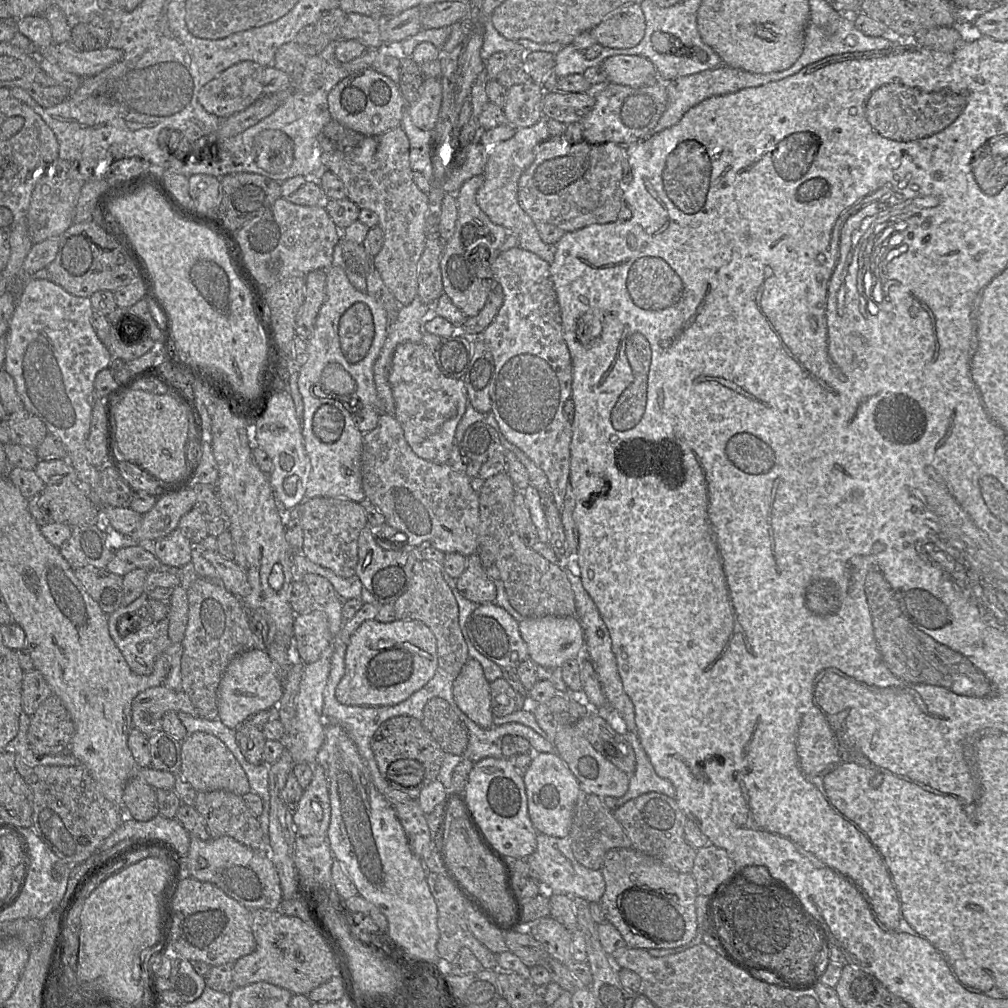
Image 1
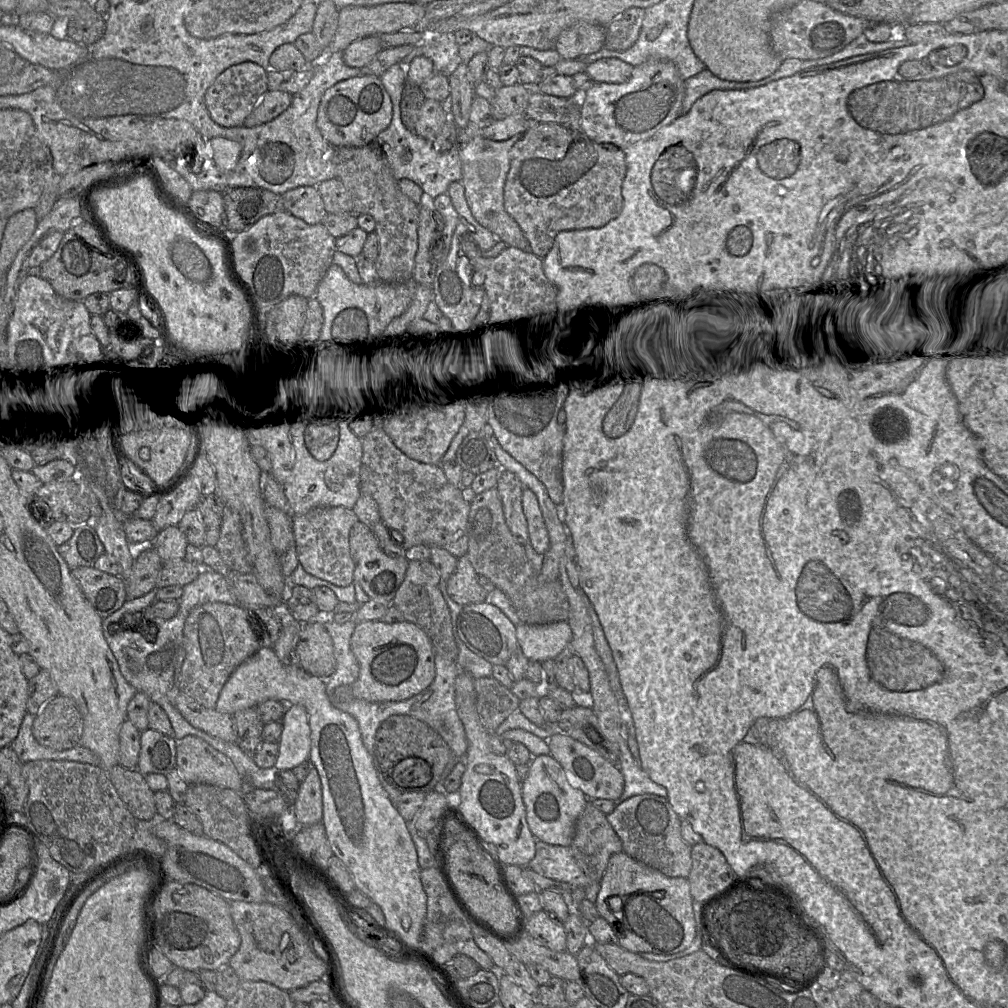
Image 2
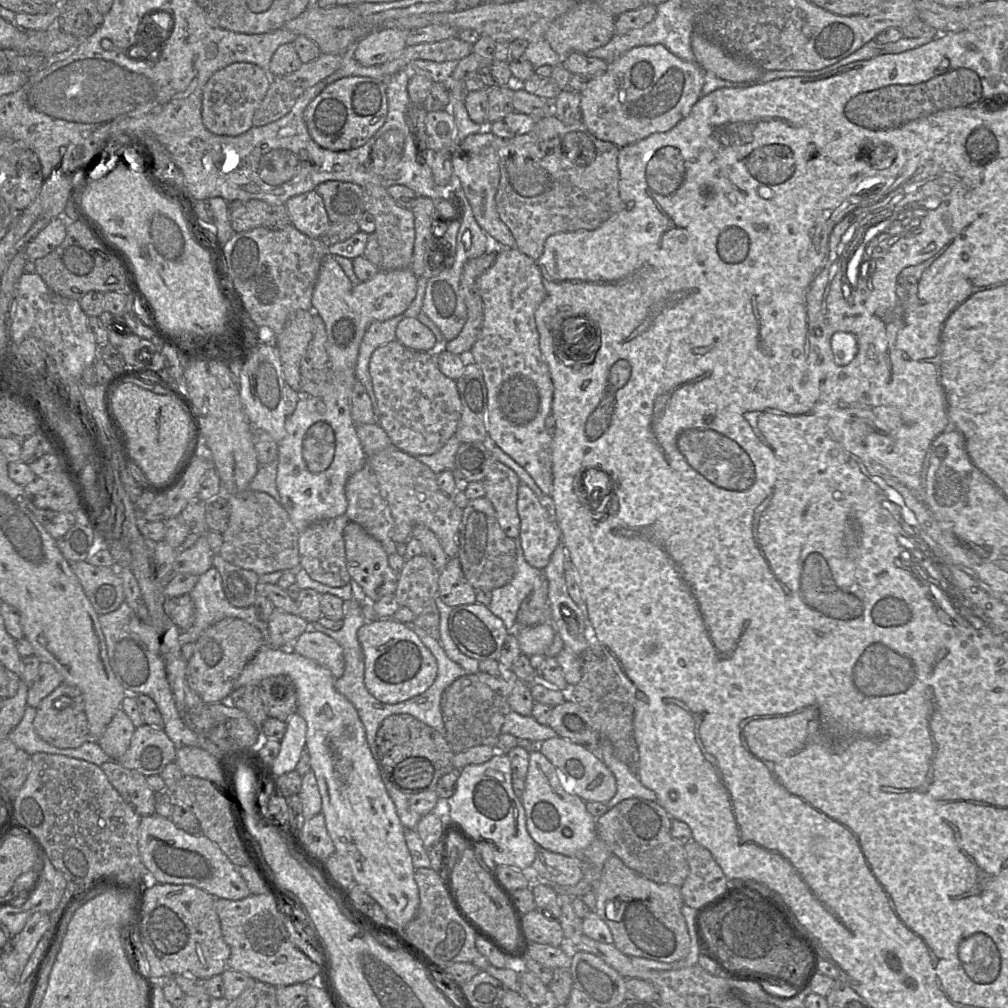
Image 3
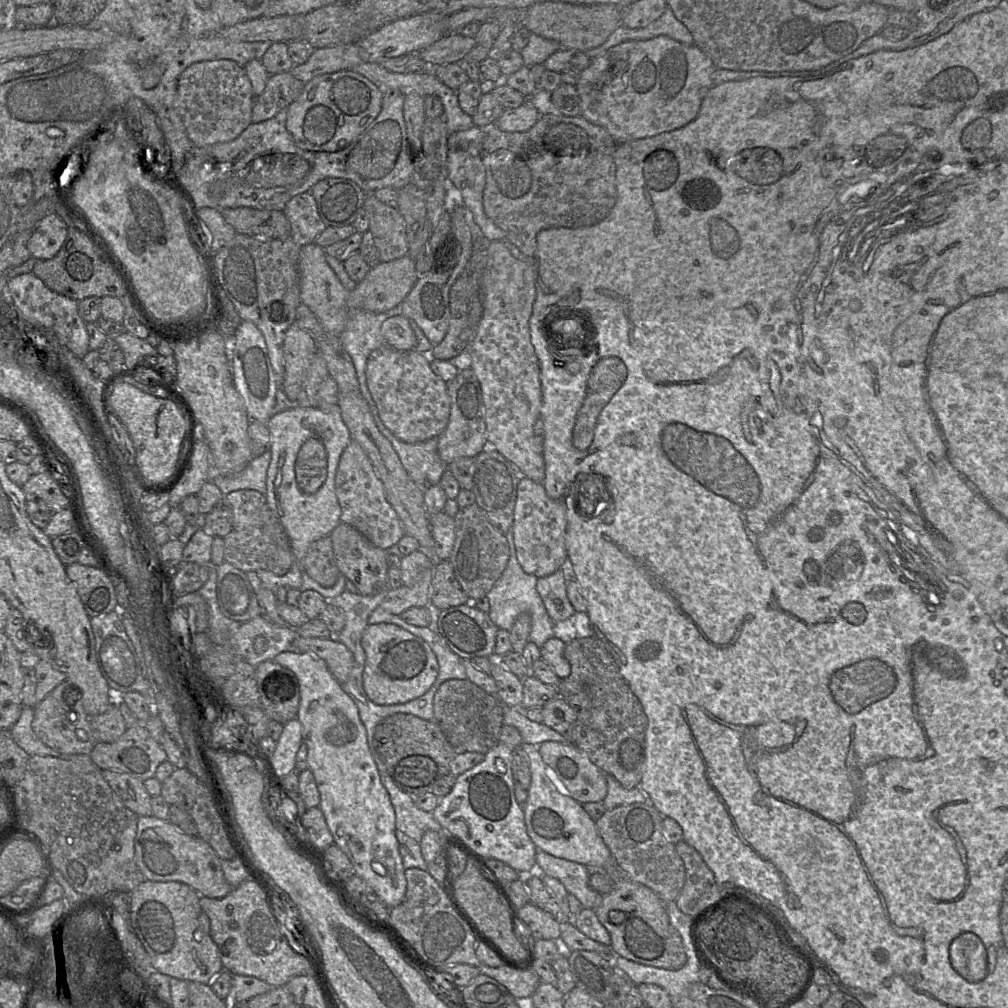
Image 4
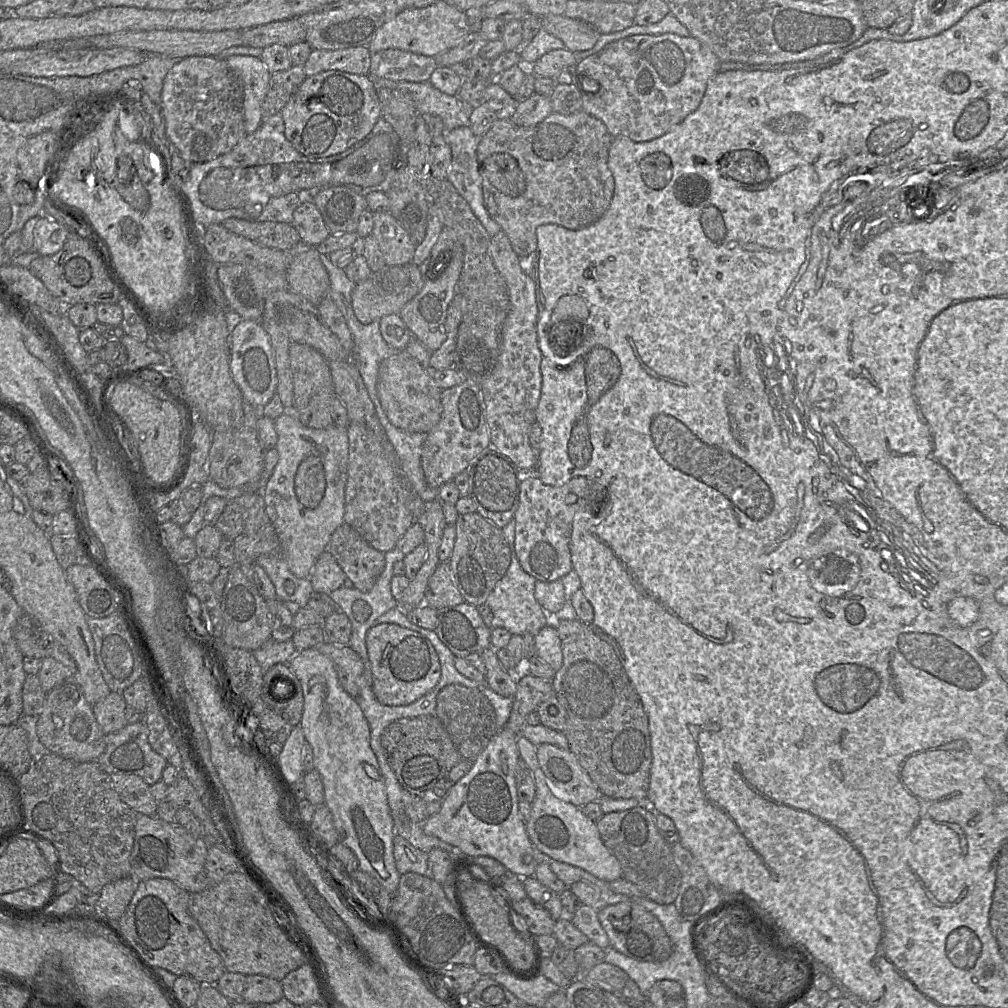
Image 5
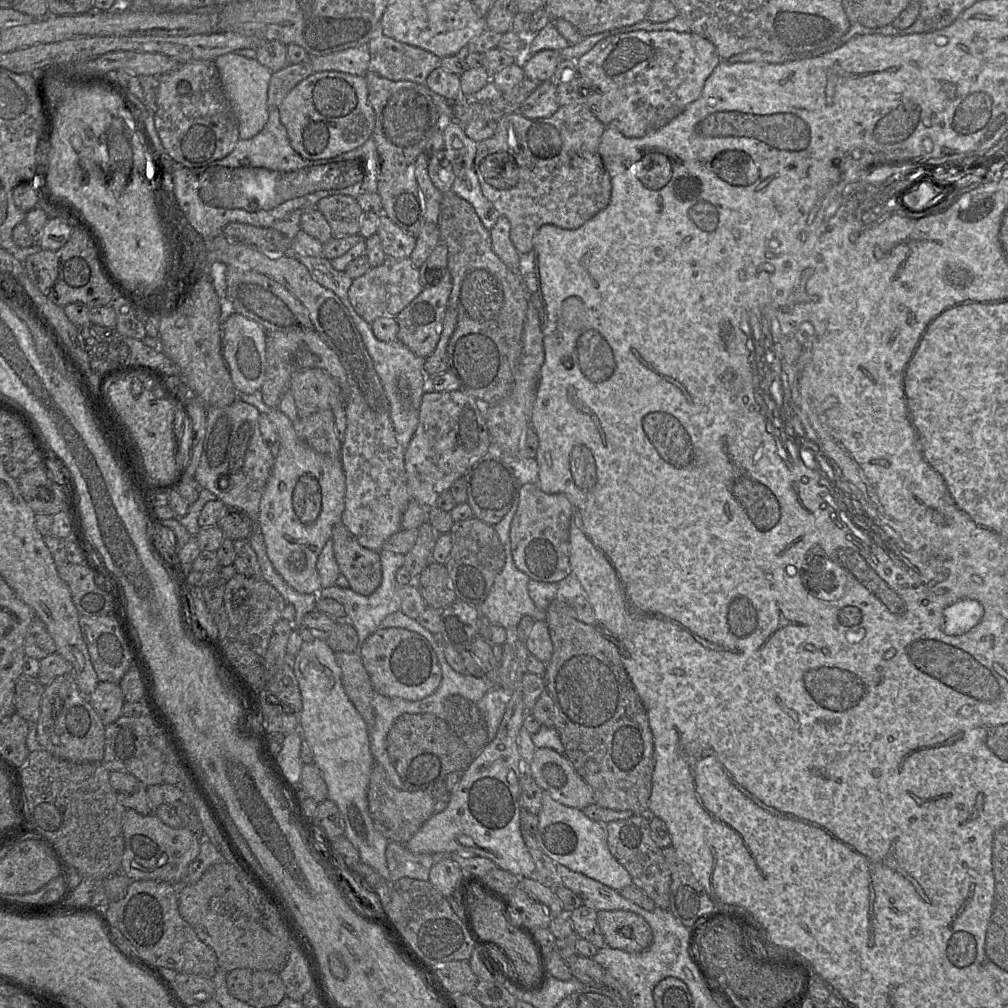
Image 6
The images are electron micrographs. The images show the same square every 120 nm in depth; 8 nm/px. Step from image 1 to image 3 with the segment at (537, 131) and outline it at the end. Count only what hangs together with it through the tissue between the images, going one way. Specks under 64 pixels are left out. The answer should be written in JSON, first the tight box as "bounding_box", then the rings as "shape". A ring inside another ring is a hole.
{"bounding_box":[451,129,516,248],"shape":[[[483,129],[481,133],[467,136],[454,149],[451,162],[455,183],[463,190],[480,228],[486,235],[493,237],[502,248],[516,248],[516,241],[509,228],[500,219],[495,203],[495,195],[500,181],[498,151],[505,141],[491,131]]]}

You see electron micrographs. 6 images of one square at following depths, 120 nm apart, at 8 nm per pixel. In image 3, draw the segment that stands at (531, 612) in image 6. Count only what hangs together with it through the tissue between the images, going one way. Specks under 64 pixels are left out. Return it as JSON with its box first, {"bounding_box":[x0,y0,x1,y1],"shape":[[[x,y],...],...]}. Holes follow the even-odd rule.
{"bounding_box":[487,539,542,632],"shape":[[[519,539],[513,540],[516,546],[515,574],[508,584],[491,591],[491,602],[487,606],[495,616],[503,621],[509,632],[515,630],[520,604],[533,590],[542,573],[542,570],[527,563]]]}

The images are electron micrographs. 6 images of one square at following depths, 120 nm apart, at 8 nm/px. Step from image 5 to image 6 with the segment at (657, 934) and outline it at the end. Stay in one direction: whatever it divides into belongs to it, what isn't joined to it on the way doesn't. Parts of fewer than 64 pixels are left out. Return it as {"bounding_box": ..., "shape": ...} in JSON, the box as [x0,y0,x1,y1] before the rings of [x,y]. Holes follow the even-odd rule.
{"bounding_box":[597,910,653,953],"shape":[[[623,910],[597,911],[597,923],[606,946],[640,953],[653,942],[653,932],[641,916]]]}

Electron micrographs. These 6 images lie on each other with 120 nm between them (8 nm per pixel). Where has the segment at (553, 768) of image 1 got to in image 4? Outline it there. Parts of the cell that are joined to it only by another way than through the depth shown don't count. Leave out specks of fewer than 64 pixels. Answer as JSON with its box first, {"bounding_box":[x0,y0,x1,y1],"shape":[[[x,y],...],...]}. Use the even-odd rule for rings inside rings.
{"bounding_box":[520,742,611,869],"shape":[[[522,742],[520,747],[528,756],[531,773],[527,800],[523,806],[524,822],[527,834],[537,850],[576,862],[588,869],[604,868],[611,863],[611,852],[597,831],[596,821],[585,812],[583,804],[578,803],[571,796],[562,795],[548,779],[548,768],[539,754],[539,745]]]}

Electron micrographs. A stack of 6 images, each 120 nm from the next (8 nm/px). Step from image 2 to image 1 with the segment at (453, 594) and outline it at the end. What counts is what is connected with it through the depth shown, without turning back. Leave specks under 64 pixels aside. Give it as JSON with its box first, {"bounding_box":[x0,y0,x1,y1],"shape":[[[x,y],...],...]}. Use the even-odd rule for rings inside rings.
{"bounding_box":[456,553,496,604],"shape":[[[477,553],[467,557],[464,572],[456,579],[459,593],[477,604],[493,603],[496,599],[496,586],[484,572]]]}

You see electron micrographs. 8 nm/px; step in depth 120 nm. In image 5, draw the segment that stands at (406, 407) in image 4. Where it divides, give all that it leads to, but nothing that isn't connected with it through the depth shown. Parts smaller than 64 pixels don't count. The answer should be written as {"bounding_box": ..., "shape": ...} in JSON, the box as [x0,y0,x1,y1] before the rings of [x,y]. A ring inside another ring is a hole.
{"bounding_box":[376,351,442,433],"shape":[[[406,351],[395,352],[380,363],[376,387],[387,418],[397,428],[410,433],[428,433],[439,422],[442,390],[435,385],[430,368]]]}

